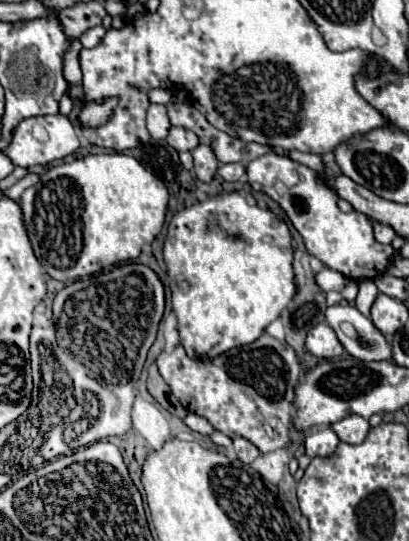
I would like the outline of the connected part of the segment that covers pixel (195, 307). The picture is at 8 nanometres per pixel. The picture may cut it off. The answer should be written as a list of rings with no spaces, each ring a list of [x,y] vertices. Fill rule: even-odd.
[[[239,193],[215,195],[179,211],[169,225],[163,259],[167,265],[179,339],[191,359],[213,359],[233,347],[253,343],[295,295],[293,247],[287,225],[273,213],[263,211],[257,205],[249,205]]]

